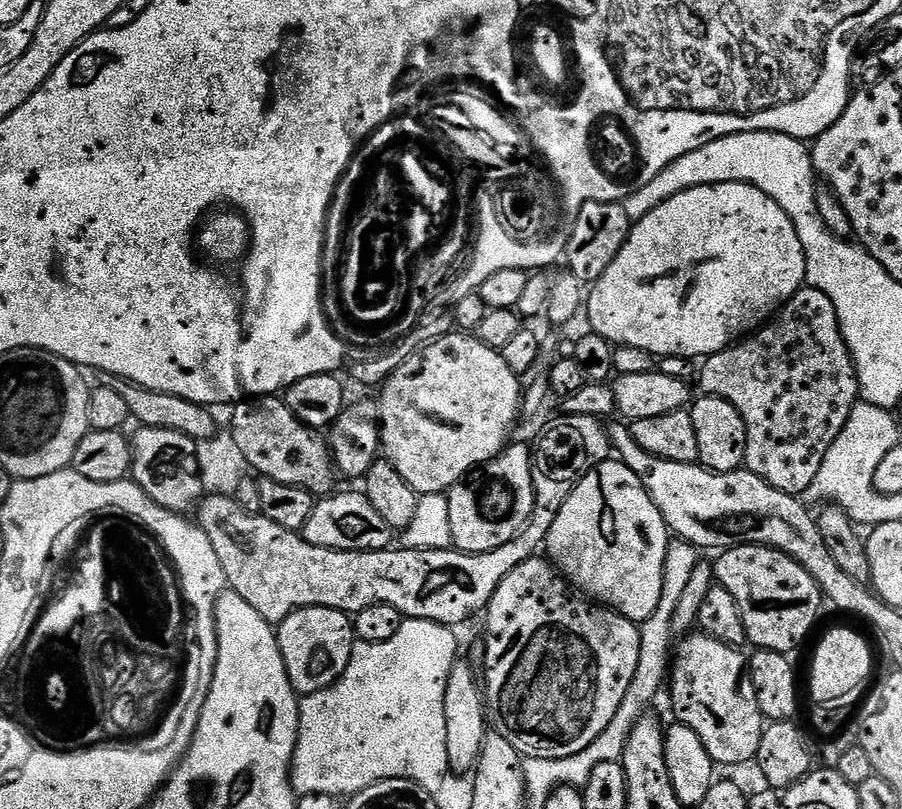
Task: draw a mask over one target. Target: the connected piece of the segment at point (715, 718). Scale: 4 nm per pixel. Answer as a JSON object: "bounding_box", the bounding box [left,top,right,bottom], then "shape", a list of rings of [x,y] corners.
{"bounding_box":[670,634,766,765],"shape":[[[688,634],[681,640],[684,641],[681,644],[679,641],[675,645],[674,655],[670,660],[670,688],[672,684],[672,708],[676,711],[675,719],[690,726],[690,730],[694,730],[698,738],[702,738],[702,746],[706,746],[706,754],[710,754],[713,764],[751,765],[758,754],[766,721],[758,706],[751,679],[746,678],[746,656],[740,653],[739,647],[718,642],[713,636]]]}

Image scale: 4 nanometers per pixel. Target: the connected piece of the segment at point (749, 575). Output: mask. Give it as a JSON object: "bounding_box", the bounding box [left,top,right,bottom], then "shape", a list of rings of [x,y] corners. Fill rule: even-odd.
{"bounding_box":[715,544,822,654],"shape":[[[737,544],[717,556],[715,583],[734,598],[734,606],[742,614],[747,643],[756,650],[792,654],[811,634],[820,616],[822,595],[814,578],[794,557],[765,544]]]}

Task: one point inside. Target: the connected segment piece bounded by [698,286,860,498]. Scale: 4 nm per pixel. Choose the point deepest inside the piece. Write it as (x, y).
(794, 382)

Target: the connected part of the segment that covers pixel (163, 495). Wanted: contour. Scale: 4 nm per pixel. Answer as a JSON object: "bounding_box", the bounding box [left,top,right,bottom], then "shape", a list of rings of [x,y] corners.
{"bounding_box":[130,426,205,514],"shape":[[[140,426],[135,430],[137,432],[130,436],[132,449],[131,479],[148,497],[154,502],[158,502],[158,506],[177,514],[191,513],[205,495],[203,484],[199,478],[198,458],[196,457],[197,441],[192,440],[186,434],[178,434],[174,430],[166,430],[165,428]]]}

